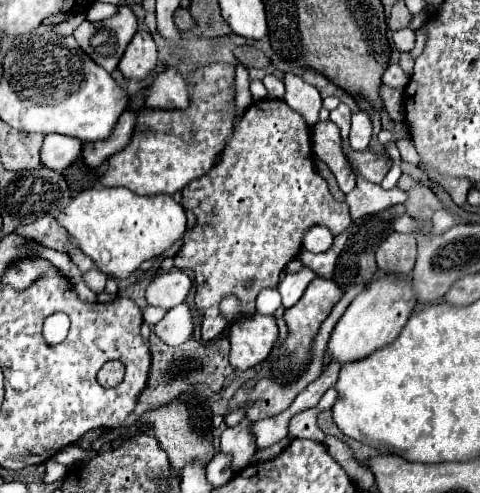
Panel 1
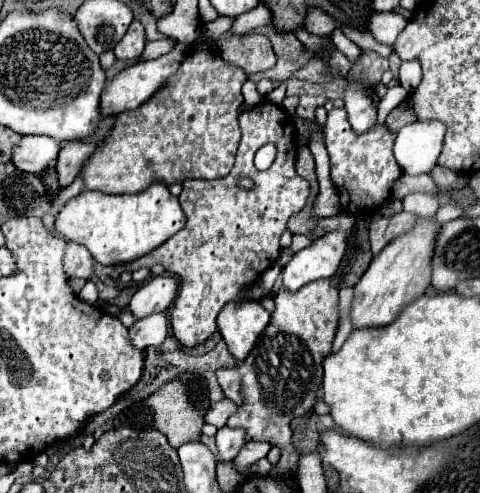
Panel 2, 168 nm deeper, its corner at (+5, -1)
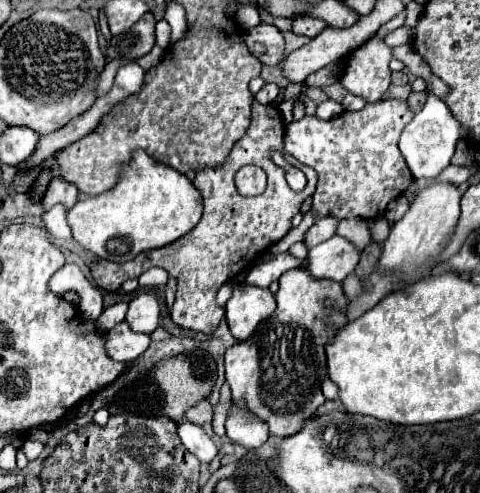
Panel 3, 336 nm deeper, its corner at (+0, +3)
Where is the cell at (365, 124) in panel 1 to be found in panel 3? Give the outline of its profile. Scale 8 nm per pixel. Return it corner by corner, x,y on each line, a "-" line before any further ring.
377,37
369,39
361,49
355,49
345,57
345,67
339,77
341,85
367,103
381,101
391,85
391,57
391,47

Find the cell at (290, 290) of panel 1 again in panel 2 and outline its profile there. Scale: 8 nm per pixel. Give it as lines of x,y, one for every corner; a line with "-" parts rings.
340,213
340,225
334,233
328,233
298,251
282,271
284,287
288,291
298,291
310,281
334,277
346,251
346,231
352,225
354,217

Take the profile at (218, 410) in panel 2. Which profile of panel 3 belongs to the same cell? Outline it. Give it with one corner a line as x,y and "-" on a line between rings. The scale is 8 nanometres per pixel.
205,399
203,403
199,403
197,407
193,407
189,413
187,413
187,419
193,421
193,423
207,423
207,421
213,421
213,405

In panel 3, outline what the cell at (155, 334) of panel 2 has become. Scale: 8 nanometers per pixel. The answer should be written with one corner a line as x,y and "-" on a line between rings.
127,321
115,325
109,333
107,333
107,353
111,353
111,359
115,361
133,361
139,355
143,355
147,351
151,343
151,335
149,333
135,333

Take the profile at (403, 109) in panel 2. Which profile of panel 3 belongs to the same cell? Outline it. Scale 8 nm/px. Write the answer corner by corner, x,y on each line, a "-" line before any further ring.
412,91
411,95
409,95
409,99
407,99
407,105
409,105
409,109
411,109
413,113
419,113
420,109
424,107
426,100
426,92

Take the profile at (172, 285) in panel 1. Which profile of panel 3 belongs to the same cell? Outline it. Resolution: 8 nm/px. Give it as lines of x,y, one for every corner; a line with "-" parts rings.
139,291
135,299
129,303
129,311
125,321
133,331
153,333
161,319
161,301
153,291

